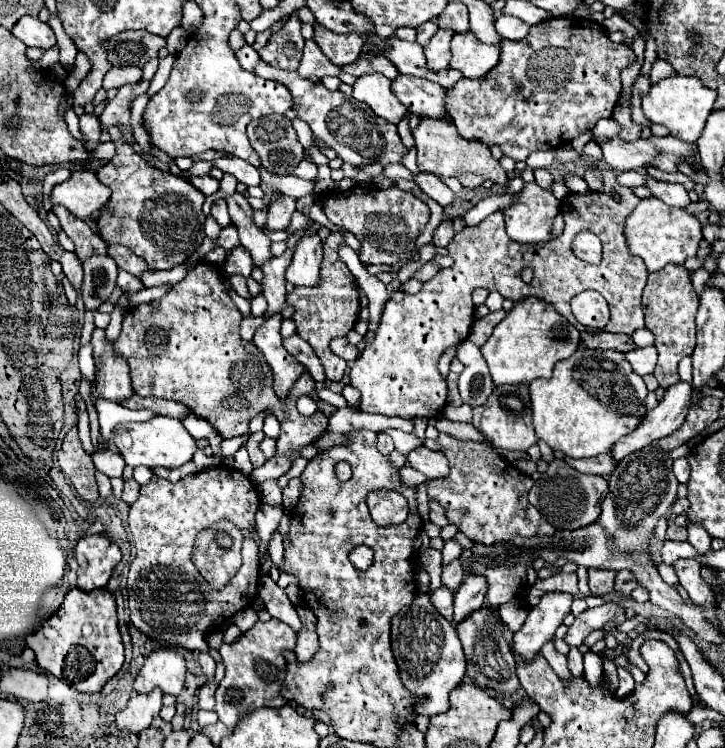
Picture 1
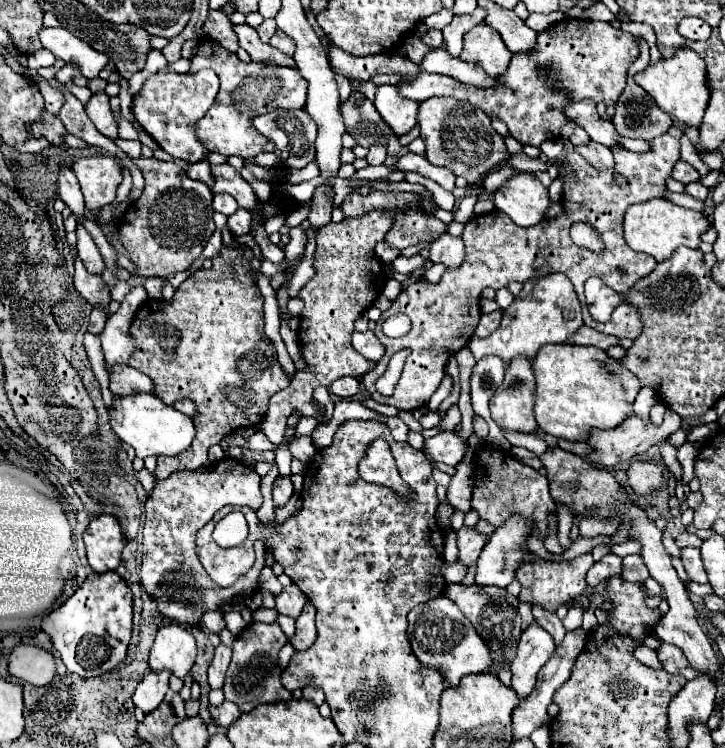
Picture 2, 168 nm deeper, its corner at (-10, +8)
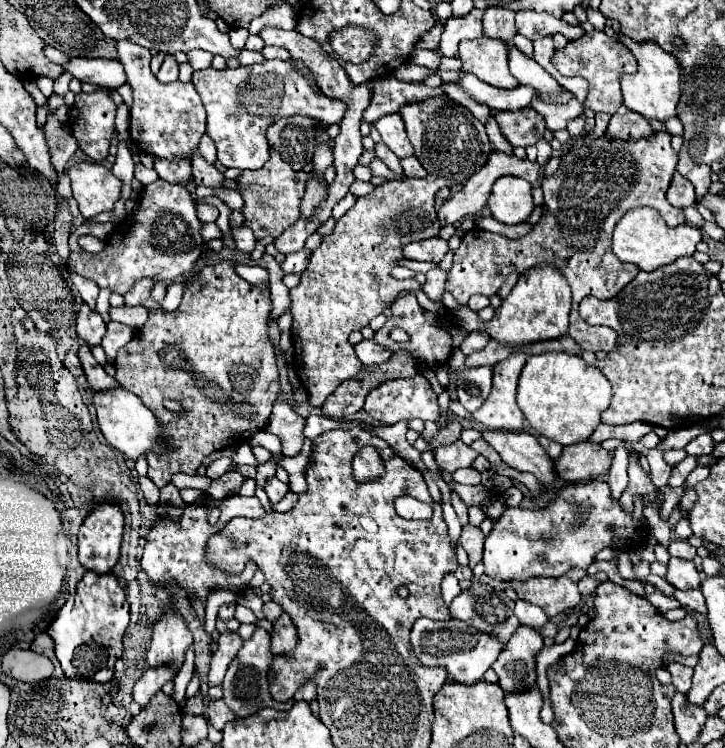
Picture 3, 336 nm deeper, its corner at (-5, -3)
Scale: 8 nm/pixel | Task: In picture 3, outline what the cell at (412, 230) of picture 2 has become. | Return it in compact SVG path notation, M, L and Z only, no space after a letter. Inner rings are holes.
M431 237L419 243L409 243L403 247L403 255L407 259L415 259L415 261L431 261L431 263L439 263L443 259L443 255L447 253L449 245L445 239L441 237Z

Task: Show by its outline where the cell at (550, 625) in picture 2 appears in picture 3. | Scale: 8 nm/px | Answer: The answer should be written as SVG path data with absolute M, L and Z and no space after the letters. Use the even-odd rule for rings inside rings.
M521 599L515 601L515 615L517 615L519 623L535 627L535 629L543 629L549 623L549 617L537 605L531 605Z

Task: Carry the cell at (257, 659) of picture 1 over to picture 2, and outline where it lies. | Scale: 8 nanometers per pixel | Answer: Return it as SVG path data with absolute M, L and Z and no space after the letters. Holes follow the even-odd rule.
M272 622L272 624L250 624L234 642L232 646L232 662L226 672L226 682L224 682L224 694L230 702L234 702L242 712L248 712L256 708L258 704L266 702L280 702L280 700L292 700L292 692L288 692L280 684L280 666L278 666L278 652L280 648L288 642L286 634L282 628Z

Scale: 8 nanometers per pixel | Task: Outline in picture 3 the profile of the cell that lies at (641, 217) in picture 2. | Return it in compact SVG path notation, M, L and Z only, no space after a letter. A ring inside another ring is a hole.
M639 207L631 209L623 219L615 225L613 231L613 253L625 261L635 263L641 271L655 271L657 267L663 267L679 257L687 257L695 253L695 245L701 241L701 231L689 223L669 227L659 211L651 207Z

